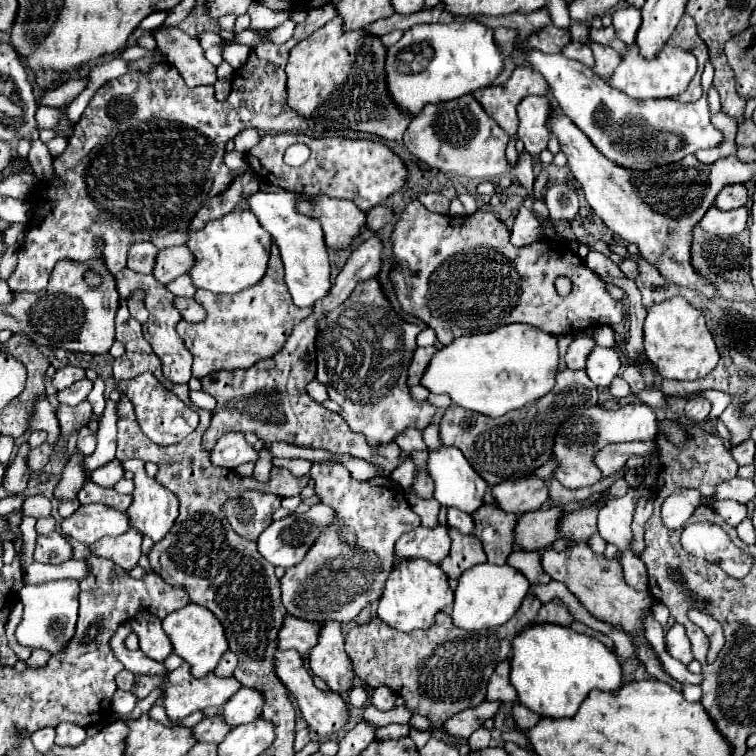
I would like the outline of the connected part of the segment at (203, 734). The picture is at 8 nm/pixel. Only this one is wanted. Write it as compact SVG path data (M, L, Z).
M212 715L212 717L204 717L192 731L198 741L208 741L208 743L220 745L224 741L224 737L228 735L230 725L226 723L224 715Z

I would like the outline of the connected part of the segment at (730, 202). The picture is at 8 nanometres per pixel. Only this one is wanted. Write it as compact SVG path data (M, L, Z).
M726 185L714 199L714 205L720 211L730 211L744 207L748 203L748 189L744 185Z

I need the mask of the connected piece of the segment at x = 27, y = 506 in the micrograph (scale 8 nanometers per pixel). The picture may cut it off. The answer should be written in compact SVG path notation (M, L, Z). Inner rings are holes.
M34 495L34 497L26 497L26 499L24 499L22 515L40 519L40 517L48 517L48 515L50 515L50 509L52 509L50 499L46 499L44 495Z

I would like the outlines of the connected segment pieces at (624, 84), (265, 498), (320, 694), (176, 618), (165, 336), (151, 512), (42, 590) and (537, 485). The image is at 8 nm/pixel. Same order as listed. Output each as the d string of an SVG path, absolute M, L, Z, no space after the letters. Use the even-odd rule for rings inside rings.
M632 45L622 55L622 63L616 67L614 75L610 77L610 83L612 87L624 91L628 97L634 99L664 99L684 93L694 75L696 75L696 57L688 51L682 51L680 47L664 47L656 55L656 59L644 59L638 53L638 47Z
M244 491L240 499L232 497L222 505L230 527L244 539L256 541L272 523L272 513L280 507L280 497L262 491Z
M278 651L276 653L276 673L280 677L280 681L286 685L286 689L296 697L298 707L302 711L302 717L306 719L308 727L320 737L330 737L334 733L338 733L340 729L344 729L344 725L350 719L350 711L348 711L348 703L344 697L340 697L338 693L332 691L322 691L318 687L314 687L312 683L312 675L308 673L308 669L304 667L302 657L296 651Z
M188 603L186 607L166 615L162 627L172 641L174 653L192 665L192 673L196 677L204 677L208 671L214 671L222 653L228 649L228 641L224 637L224 629L220 627L220 621L206 607L200 607L196 603Z
M128 267L124 271L120 271L116 275L116 287L120 295L130 295L134 289L142 289L146 291L146 299L144 305L150 311L148 321L142 325L144 329L144 337L146 341L152 345L154 353L160 357L162 361L162 371L166 375L166 379L170 379L172 383L188 383L190 381L190 365L192 365L192 355L186 351L182 337L176 333L176 325L182 319L180 311L174 307L174 295L166 289L164 283L158 283L152 275L140 275L136 271L130 271Z
M128 459L122 463L124 469L134 471L134 501L128 507L128 517L132 527L148 535L154 543L162 541L172 529L178 517L178 497L172 495L156 479L150 479L144 471L144 463L138 459Z
M62 579L42 585L24 585L20 589L20 601L24 603L24 617L16 629L16 639L20 645L34 649L44 649L50 655L58 655L66 649L68 641L74 637L78 621L78 581ZM52 631L62 631L60 637Z
M524 477L496 485L492 495L504 511L524 515L528 511L540 509L548 501L548 485L538 477Z

